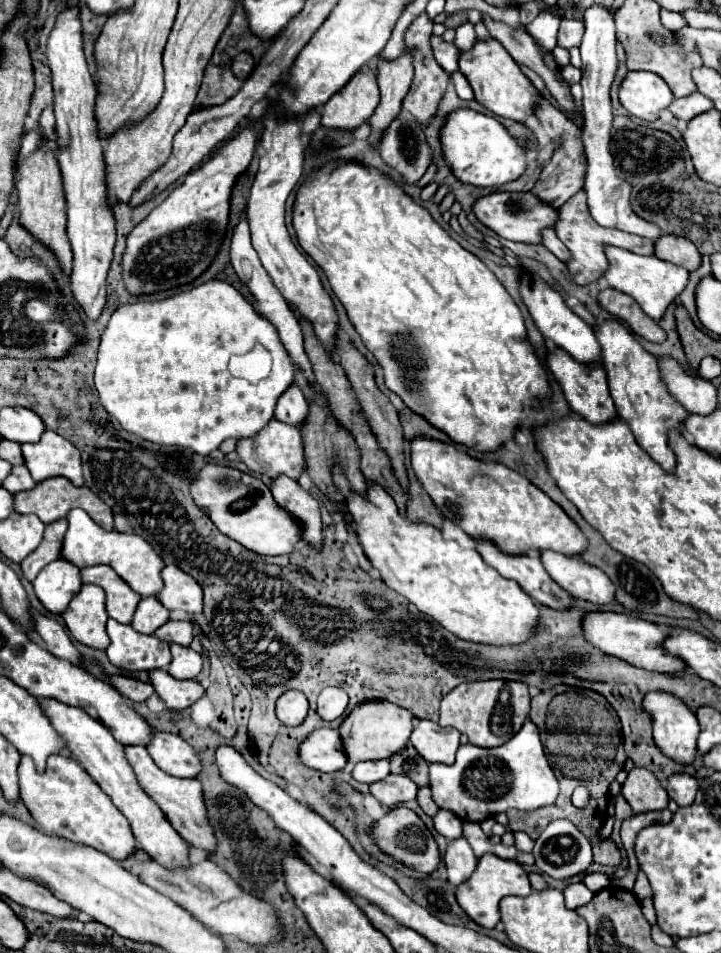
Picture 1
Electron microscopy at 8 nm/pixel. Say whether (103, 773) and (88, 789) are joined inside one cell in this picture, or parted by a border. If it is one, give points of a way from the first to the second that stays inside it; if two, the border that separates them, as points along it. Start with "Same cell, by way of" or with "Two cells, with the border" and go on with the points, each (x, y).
Two cells, with the border (68, 753), (81, 764), (89, 773), (89, 776), (109, 795), (109, 798), (121, 811), (121, 814), (127, 818), (133, 831), (137, 848)

